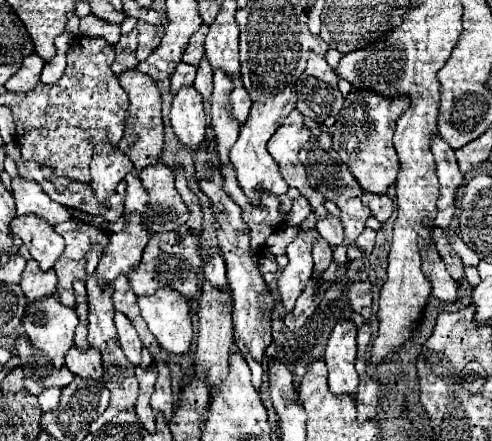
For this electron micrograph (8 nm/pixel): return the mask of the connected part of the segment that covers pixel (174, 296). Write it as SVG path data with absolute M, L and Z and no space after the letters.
M162 288L152 296L138 298L140 314L146 320L150 332L156 336L158 344L174 356L184 356L190 352L192 344L192 320L190 308L178 292Z

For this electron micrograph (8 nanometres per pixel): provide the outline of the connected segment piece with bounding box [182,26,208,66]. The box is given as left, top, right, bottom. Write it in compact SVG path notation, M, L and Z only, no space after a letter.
M200 26L200 30L190 38L188 48L186 48L184 56L182 56L182 62L192 64L192 66L200 64L200 60L204 58L204 38L206 38L206 32L208 32L208 26Z

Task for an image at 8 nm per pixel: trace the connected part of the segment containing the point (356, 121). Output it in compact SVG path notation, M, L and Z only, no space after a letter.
M352 88L350 94L344 98L344 108L338 112L336 124L332 126L332 146L336 148L336 152L340 154L344 164L352 170L358 184L368 192L386 194L388 186L396 182L396 174L398 174L400 164L398 164L398 156L396 156L396 150L394 150L392 136L394 136L394 128L396 128L396 118L408 106L410 106L408 96L398 96L396 100L392 100L392 96L380 96L378 92L372 92L368 88Z

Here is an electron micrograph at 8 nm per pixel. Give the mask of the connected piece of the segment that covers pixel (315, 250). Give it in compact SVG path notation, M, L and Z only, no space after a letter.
M320 238L314 246L312 246L312 256L314 256L314 278L320 278L320 272L328 268L328 264L332 262L332 248L328 248L328 242L324 238Z

